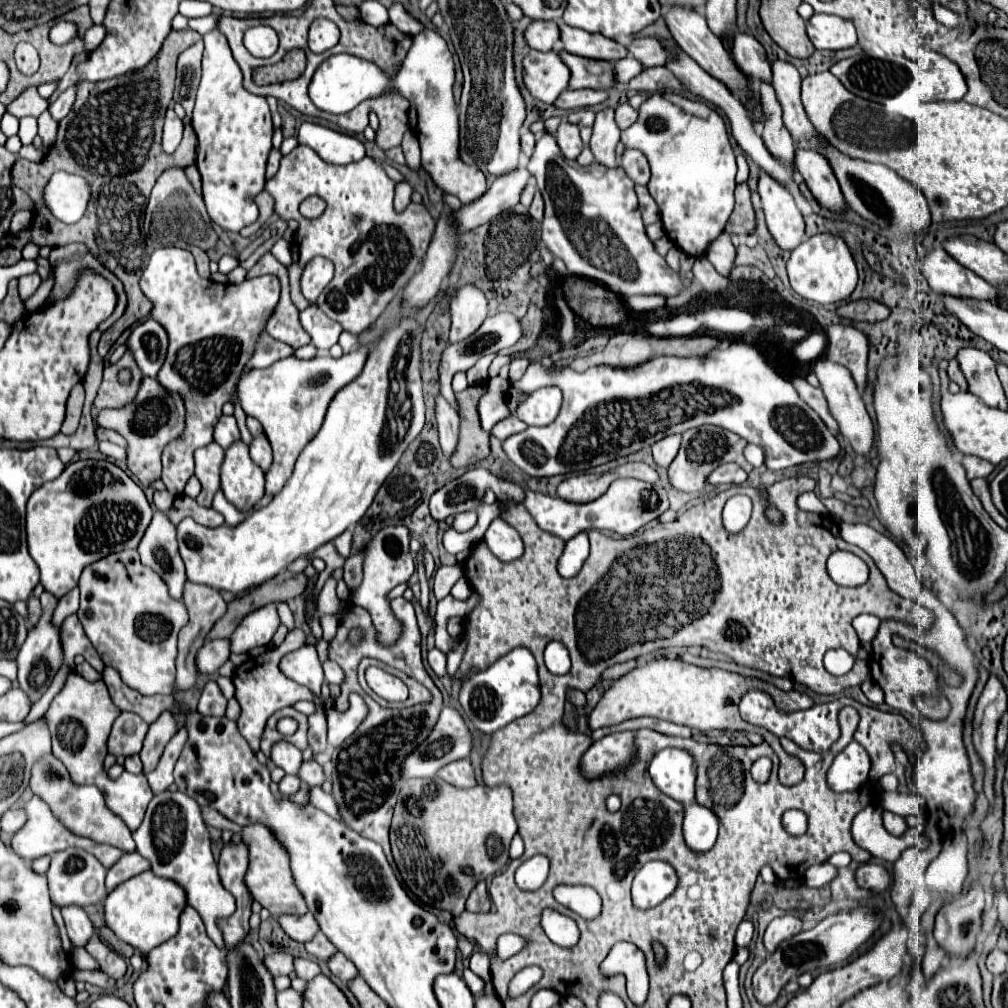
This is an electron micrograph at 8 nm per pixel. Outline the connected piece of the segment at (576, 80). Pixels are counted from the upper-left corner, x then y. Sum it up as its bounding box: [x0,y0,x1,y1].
[555,46,615,90]

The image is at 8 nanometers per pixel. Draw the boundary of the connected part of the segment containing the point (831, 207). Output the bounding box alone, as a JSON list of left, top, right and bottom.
[795,150,847,214]

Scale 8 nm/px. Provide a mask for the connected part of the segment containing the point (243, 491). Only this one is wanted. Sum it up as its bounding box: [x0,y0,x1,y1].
[221,440,263,512]

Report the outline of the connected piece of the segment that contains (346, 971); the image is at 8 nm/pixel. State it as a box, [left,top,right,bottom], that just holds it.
[327,952,357,982]

